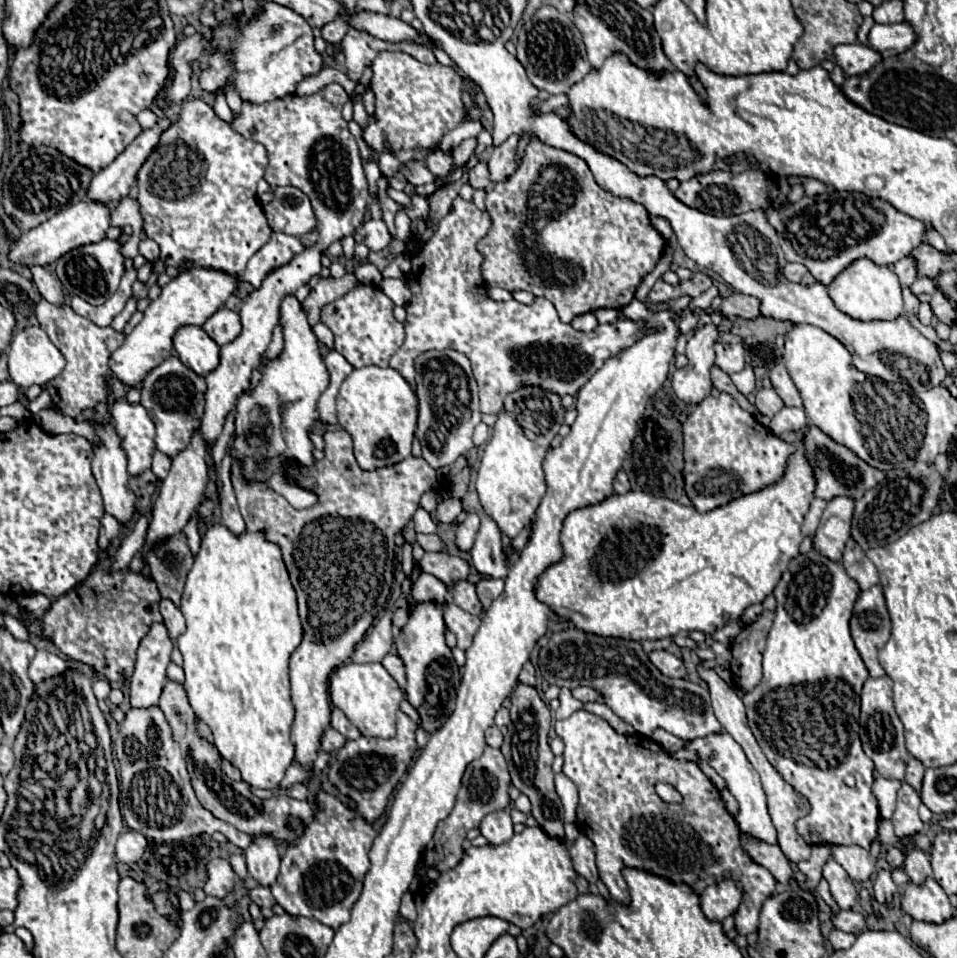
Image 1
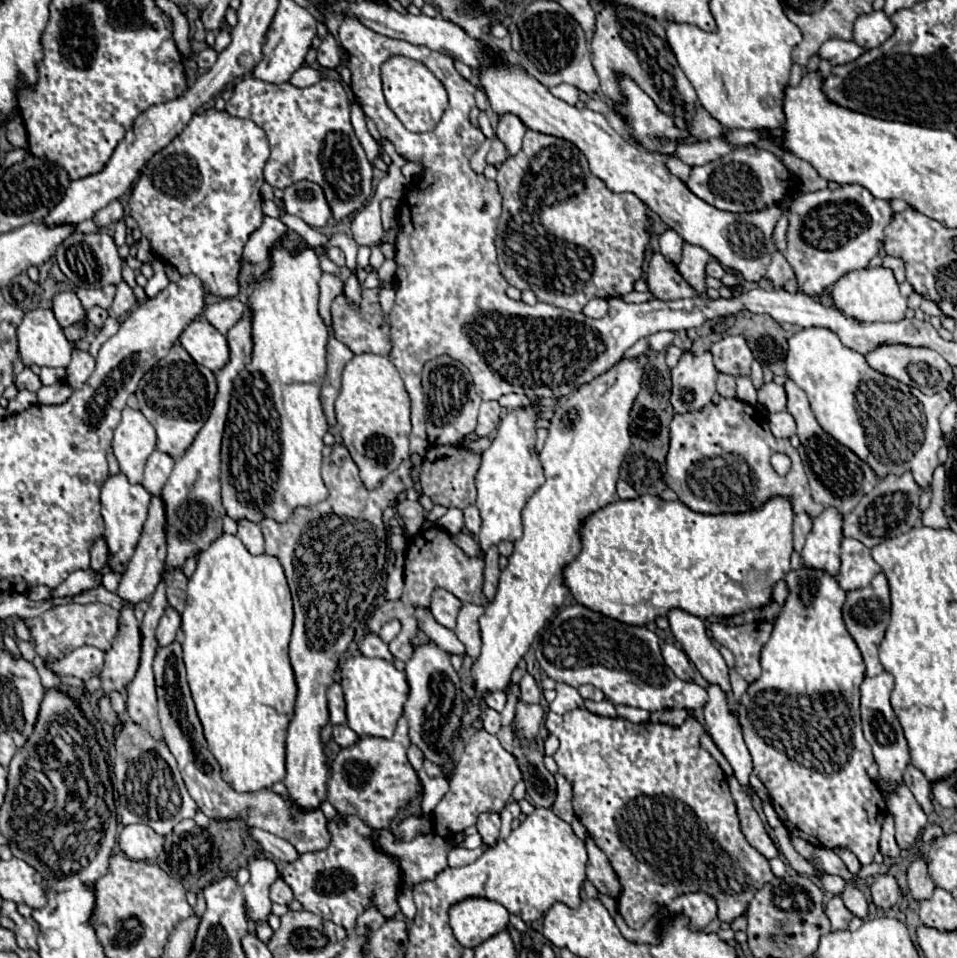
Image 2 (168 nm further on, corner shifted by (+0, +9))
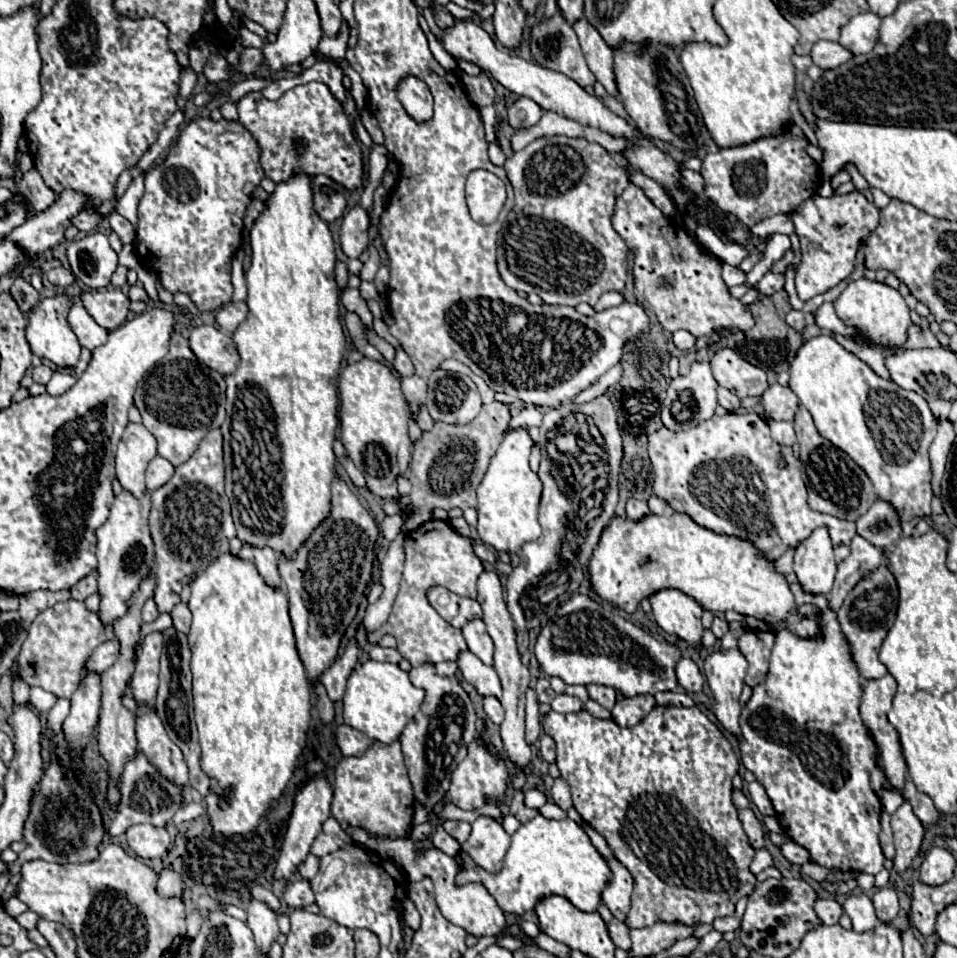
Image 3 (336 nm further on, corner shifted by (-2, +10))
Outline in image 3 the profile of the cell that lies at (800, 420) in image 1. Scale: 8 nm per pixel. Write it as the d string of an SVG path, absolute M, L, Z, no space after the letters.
M770 420L768 426L772 430L772 438L778 444L782 444L782 446L794 446L796 444L796 434L794 434L792 422L776 422L776 420Z

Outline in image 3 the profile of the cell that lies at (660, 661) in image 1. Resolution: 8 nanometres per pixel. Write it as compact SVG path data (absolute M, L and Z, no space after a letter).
M682 658L676 666L676 676L678 676L678 684L688 692L688 694L694 694L694 692L700 692L702 686L704 686L704 676L702 672L698 670L698 666L694 664L694 660L690 658Z

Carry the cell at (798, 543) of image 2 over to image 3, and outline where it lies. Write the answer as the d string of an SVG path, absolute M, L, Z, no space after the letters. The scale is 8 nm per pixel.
M790 548L776 564L774 564L774 568L776 568L776 572L780 572L782 576L786 576L786 574L790 574L792 572L792 556L794 556L794 550Z

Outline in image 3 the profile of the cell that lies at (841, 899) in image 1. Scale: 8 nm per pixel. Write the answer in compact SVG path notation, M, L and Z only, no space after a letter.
M854 892L846 898L844 902L844 912L850 916L852 920L852 930L854 932L866 932L872 930L878 924L878 918L874 914L874 906L872 900L862 894L862 892Z

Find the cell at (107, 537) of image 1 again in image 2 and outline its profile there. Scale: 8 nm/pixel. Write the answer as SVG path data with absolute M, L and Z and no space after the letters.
M100 537L98 541L94 541L94 545L92 545L92 549L90 549L90 555L92 555L90 567L92 567L94 571L100 571L102 565L108 561L108 549L106 549L104 537Z

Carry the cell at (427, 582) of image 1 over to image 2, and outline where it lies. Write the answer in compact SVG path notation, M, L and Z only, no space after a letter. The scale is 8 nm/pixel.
M434 589L432 599L430 599L430 611L434 619L446 629L456 628L456 615L458 615L460 605L462 601L456 599L452 593L448 593L446 589Z

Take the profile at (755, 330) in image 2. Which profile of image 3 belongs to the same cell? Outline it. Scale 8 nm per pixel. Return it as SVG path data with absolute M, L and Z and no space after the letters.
M780 290L768 298L760 298L756 304L748 306L754 314L756 326L748 332L736 332L736 348L750 364L756 364L762 370L774 370L780 364L790 364L802 344L802 334L786 324L786 314L792 310L786 290Z

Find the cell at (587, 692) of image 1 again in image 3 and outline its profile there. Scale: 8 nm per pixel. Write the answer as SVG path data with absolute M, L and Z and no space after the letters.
M590 684L588 686L588 694L592 700L596 700L600 706L604 706L606 710L612 710L616 704L616 690L608 688L608 686L598 686L598 684Z

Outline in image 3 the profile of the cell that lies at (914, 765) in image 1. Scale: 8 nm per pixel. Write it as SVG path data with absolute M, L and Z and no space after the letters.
M906 778L902 796L904 796L904 800L908 800L912 804L912 812L916 812L916 816L922 824L936 824L940 820L940 812L934 808L932 800L926 794L920 794L910 778Z

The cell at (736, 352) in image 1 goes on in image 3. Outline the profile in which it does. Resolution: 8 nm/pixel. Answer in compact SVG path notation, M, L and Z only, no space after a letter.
M722 348L712 358L712 374L722 388L728 388L738 398L762 396L768 388L766 372L746 362L738 352Z

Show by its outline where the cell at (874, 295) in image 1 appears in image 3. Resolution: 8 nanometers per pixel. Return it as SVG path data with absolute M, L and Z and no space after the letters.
M856 280L850 282L848 288L838 296L834 302L836 314L844 324L850 328L856 328L856 332L864 338L864 342L876 350L884 350L890 354L904 352L904 340L908 340L908 328L910 328L910 308L906 306L904 298L898 290L880 284L876 280Z

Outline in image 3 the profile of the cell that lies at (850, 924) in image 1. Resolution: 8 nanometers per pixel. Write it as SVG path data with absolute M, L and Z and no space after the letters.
M816 900L814 904L816 916L822 920L822 924L838 924L838 918L842 916L842 906L836 900Z

